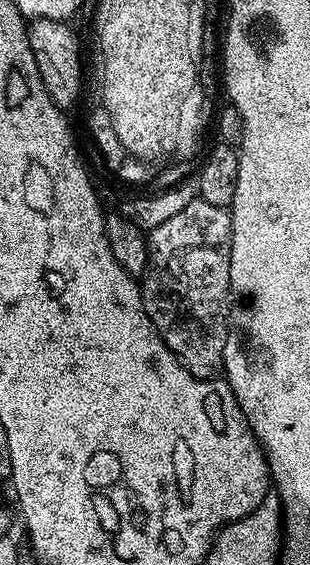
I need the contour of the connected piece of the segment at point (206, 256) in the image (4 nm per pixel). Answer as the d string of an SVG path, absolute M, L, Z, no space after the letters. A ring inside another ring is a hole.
M199 199L191 201L183 211L178 211L166 223L158 223L147 234L148 238L148 265L144 268L142 280L139 282L140 294L146 307L146 315L154 323L154 327L162 335L166 347L191 373L201 379L212 379L223 370L224 352L226 351L226 339L228 338L228 326L230 324L230 298L232 297L232 280L230 279L230 251L232 250L232 214L228 209L214 207L214 203L206 203Z

